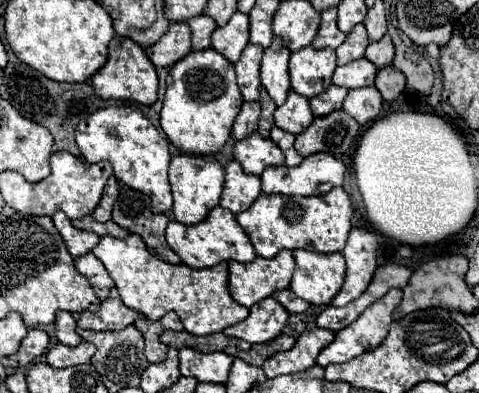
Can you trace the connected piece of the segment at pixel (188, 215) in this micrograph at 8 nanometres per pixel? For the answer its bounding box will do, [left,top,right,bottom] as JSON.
[168,155,224,225]

